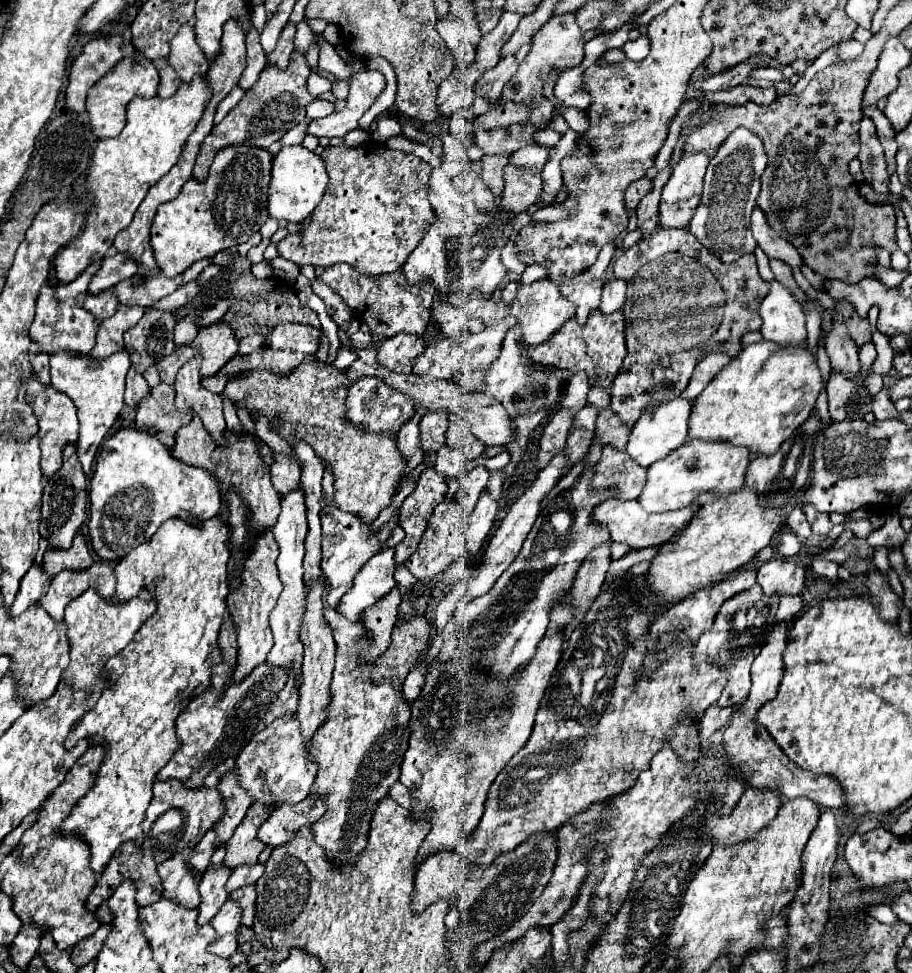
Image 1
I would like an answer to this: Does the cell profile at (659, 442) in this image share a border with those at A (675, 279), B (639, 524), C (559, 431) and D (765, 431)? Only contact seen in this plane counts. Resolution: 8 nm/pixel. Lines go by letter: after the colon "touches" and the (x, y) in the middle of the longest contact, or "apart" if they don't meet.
A: touches (654, 407)
B: apart
C: apart
D: touches (689, 419)

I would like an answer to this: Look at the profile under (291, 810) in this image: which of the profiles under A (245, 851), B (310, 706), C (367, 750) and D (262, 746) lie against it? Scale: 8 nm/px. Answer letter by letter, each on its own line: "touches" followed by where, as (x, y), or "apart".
A: touches (259, 827)
B: apart
C: touches (324, 801)
D: touches (291, 802)

